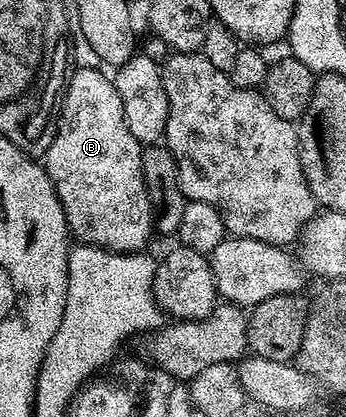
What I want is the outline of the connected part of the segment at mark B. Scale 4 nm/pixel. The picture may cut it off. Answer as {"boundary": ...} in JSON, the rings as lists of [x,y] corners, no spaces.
{"boundary":[[[81,68],[72,73],[68,77],[63,93],[63,99],[59,105],[59,123],[57,133],[51,142],[51,146],[43,154],[43,167],[53,179],[53,188],[57,191],[57,197],[63,210],[65,211],[65,221],[69,223],[70,233],[82,244],[96,244],[99,248],[108,248],[110,252],[139,252],[146,246],[149,235],[154,235],[155,221],[153,218],[153,207],[149,201],[149,195],[145,189],[145,179],[143,178],[143,170],[141,169],[141,153],[143,145],[133,137],[131,130],[125,121],[123,114],[123,102],[117,93],[117,85],[112,79],[109,80],[101,72],[96,72],[93,68]]]}

